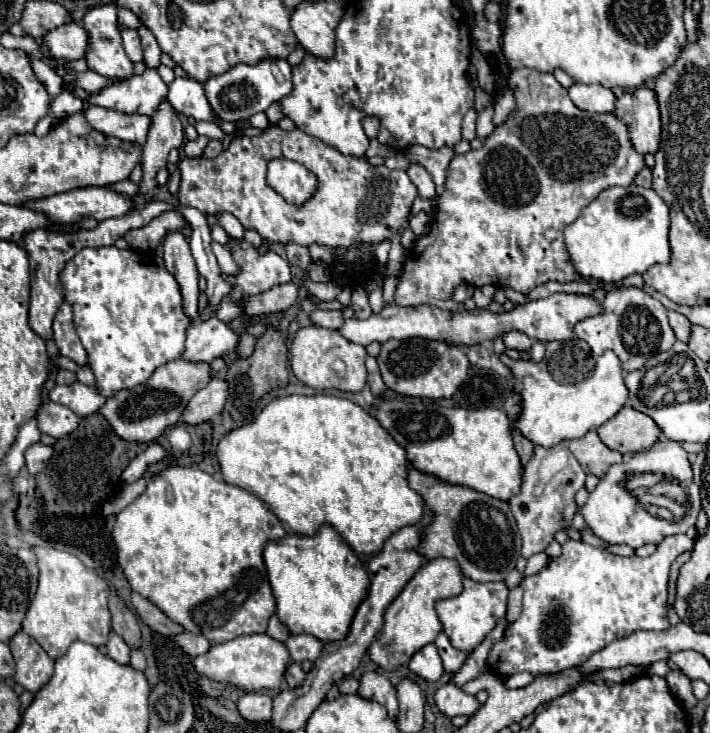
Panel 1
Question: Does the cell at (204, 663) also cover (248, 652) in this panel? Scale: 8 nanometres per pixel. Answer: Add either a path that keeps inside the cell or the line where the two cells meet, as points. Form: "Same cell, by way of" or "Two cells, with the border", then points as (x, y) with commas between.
Same cell, by way of (208, 669), (227, 652)

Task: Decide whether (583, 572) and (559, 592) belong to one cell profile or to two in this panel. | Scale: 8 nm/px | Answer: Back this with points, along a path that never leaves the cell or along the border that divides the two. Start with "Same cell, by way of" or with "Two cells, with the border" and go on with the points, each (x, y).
Same cell, by way of (569, 577)

